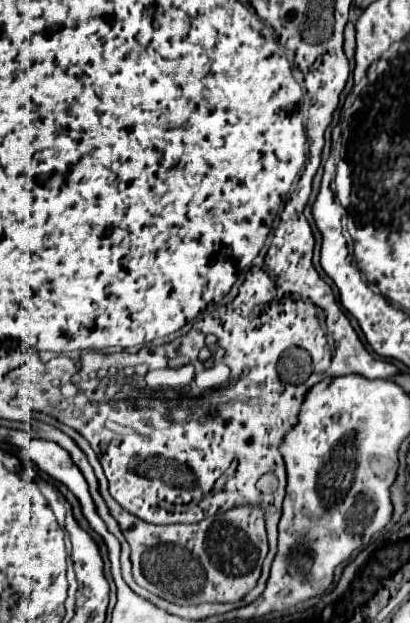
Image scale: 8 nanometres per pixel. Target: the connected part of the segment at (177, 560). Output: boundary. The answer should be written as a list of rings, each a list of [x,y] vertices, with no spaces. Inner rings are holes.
[[[95,460],[91,466],[99,480],[99,492],[131,546],[133,578],[139,586],[179,606],[205,602],[239,602],[247,592],[255,588],[261,576],[261,564],[267,554],[265,520],[259,508],[241,506],[211,516],[199,524],[157,526],[135,518],[127,510],[121,510],[117,500],[107,490],[107,478],[103,474],[101,462]]]

